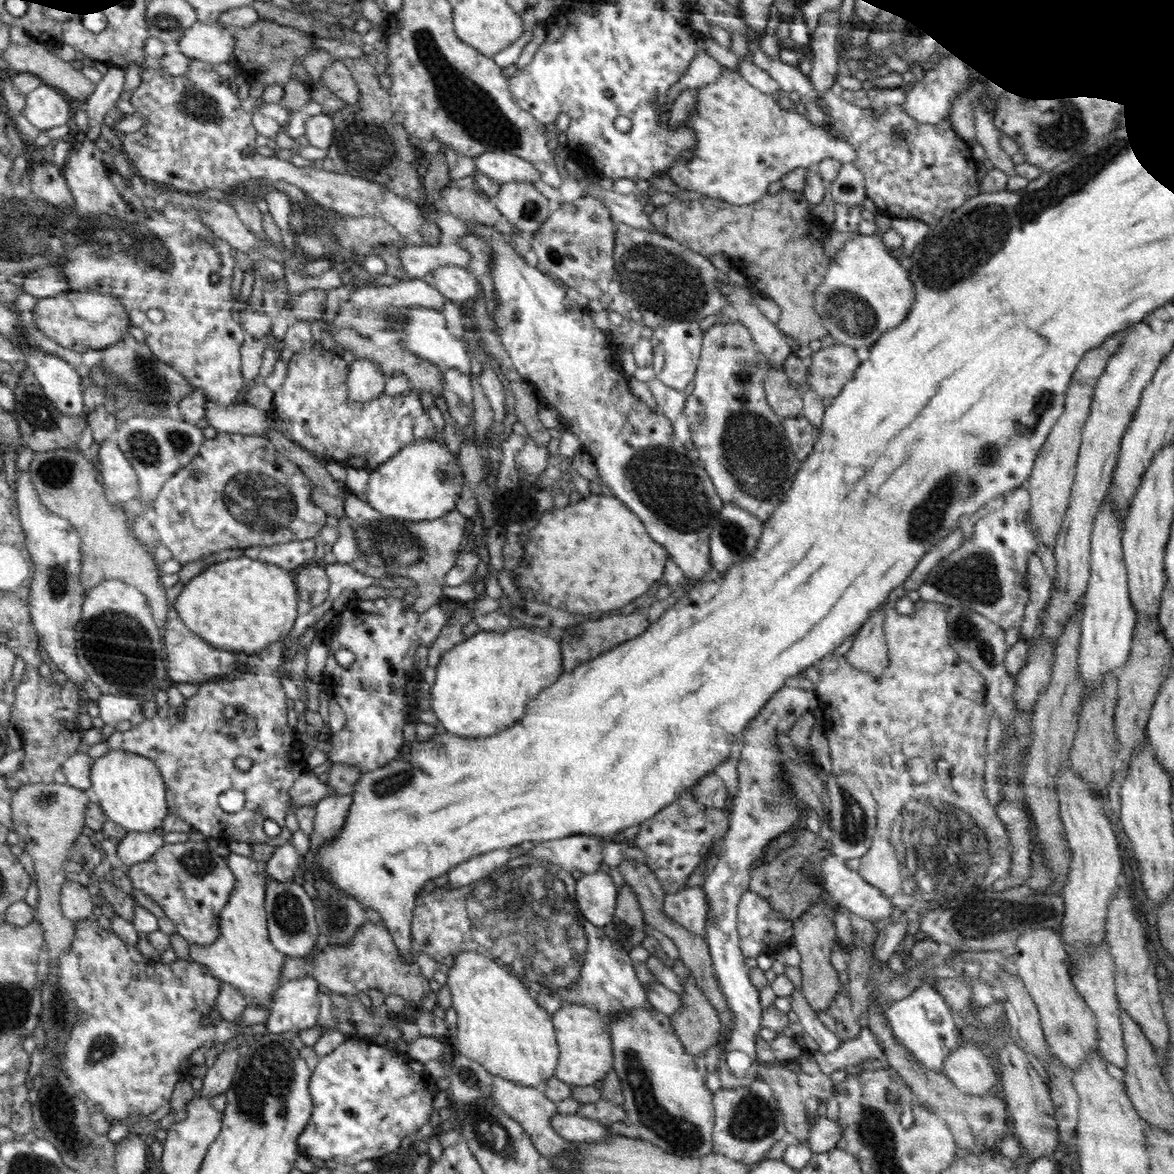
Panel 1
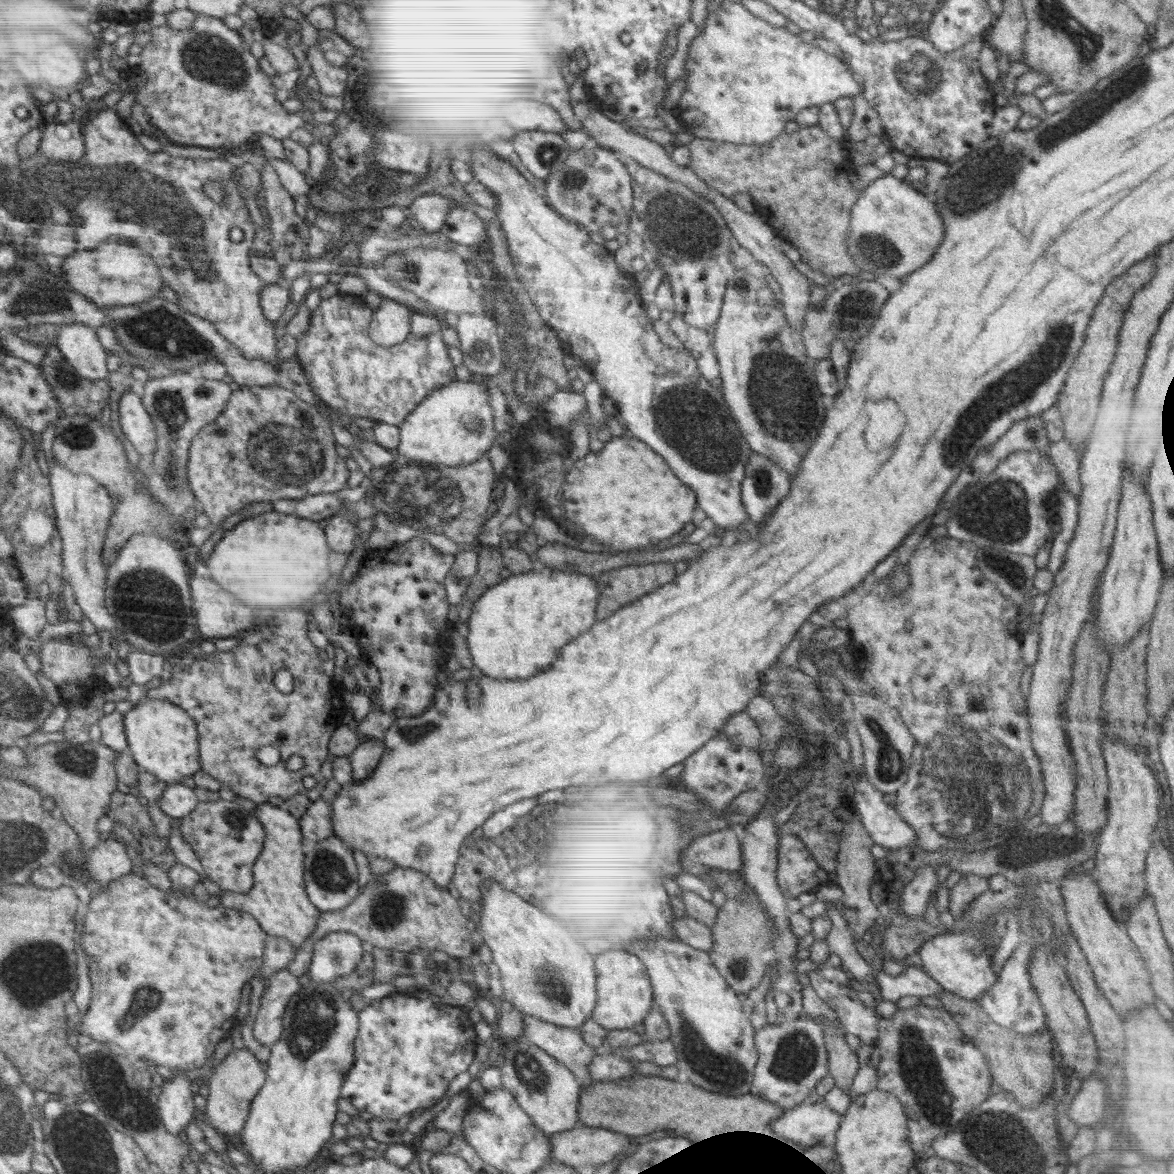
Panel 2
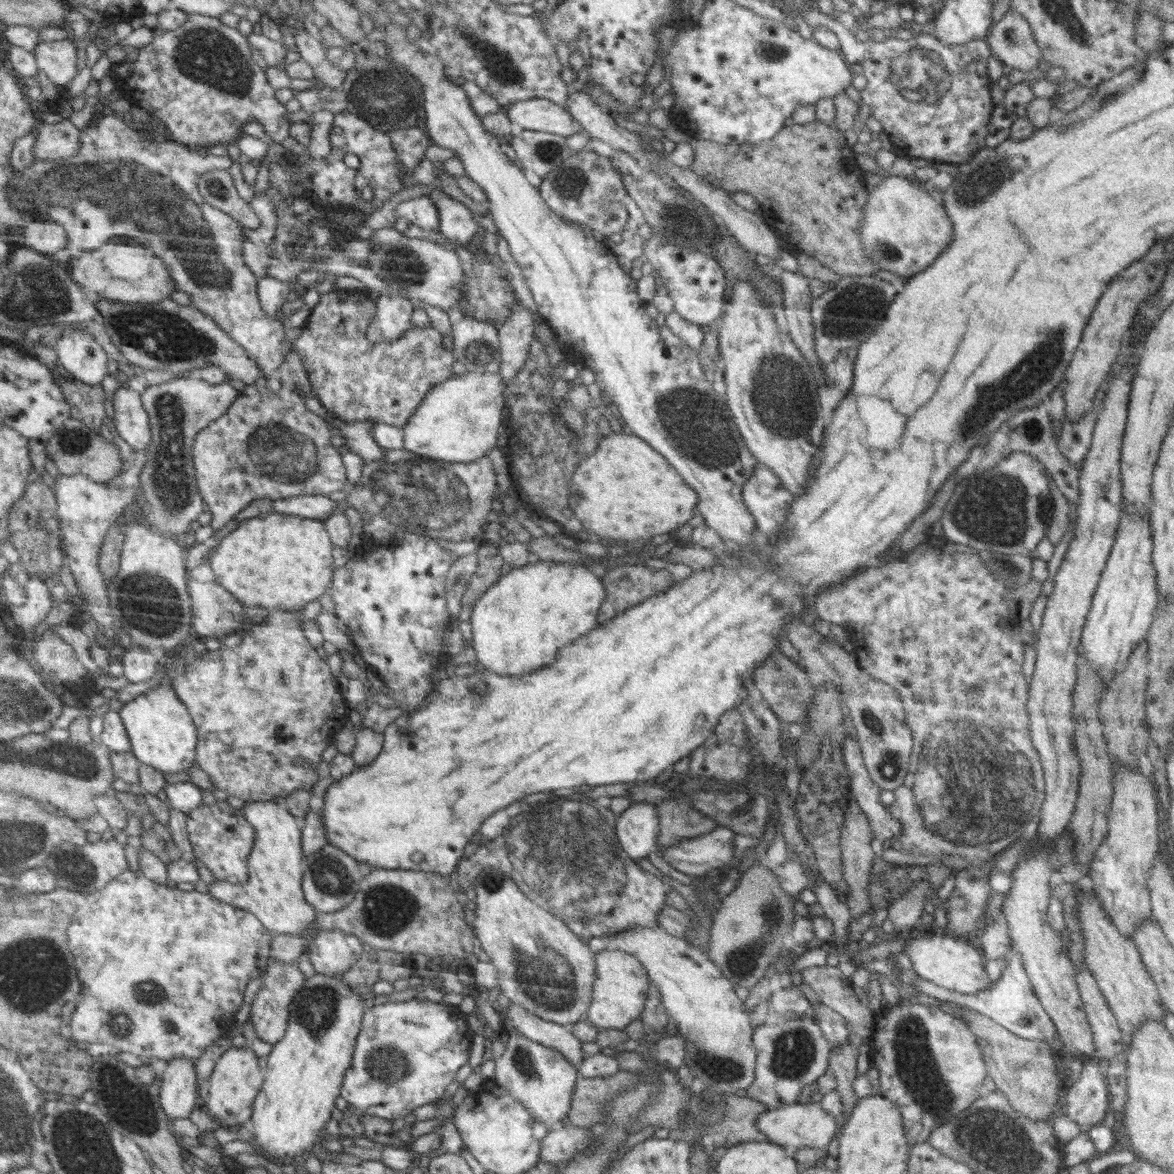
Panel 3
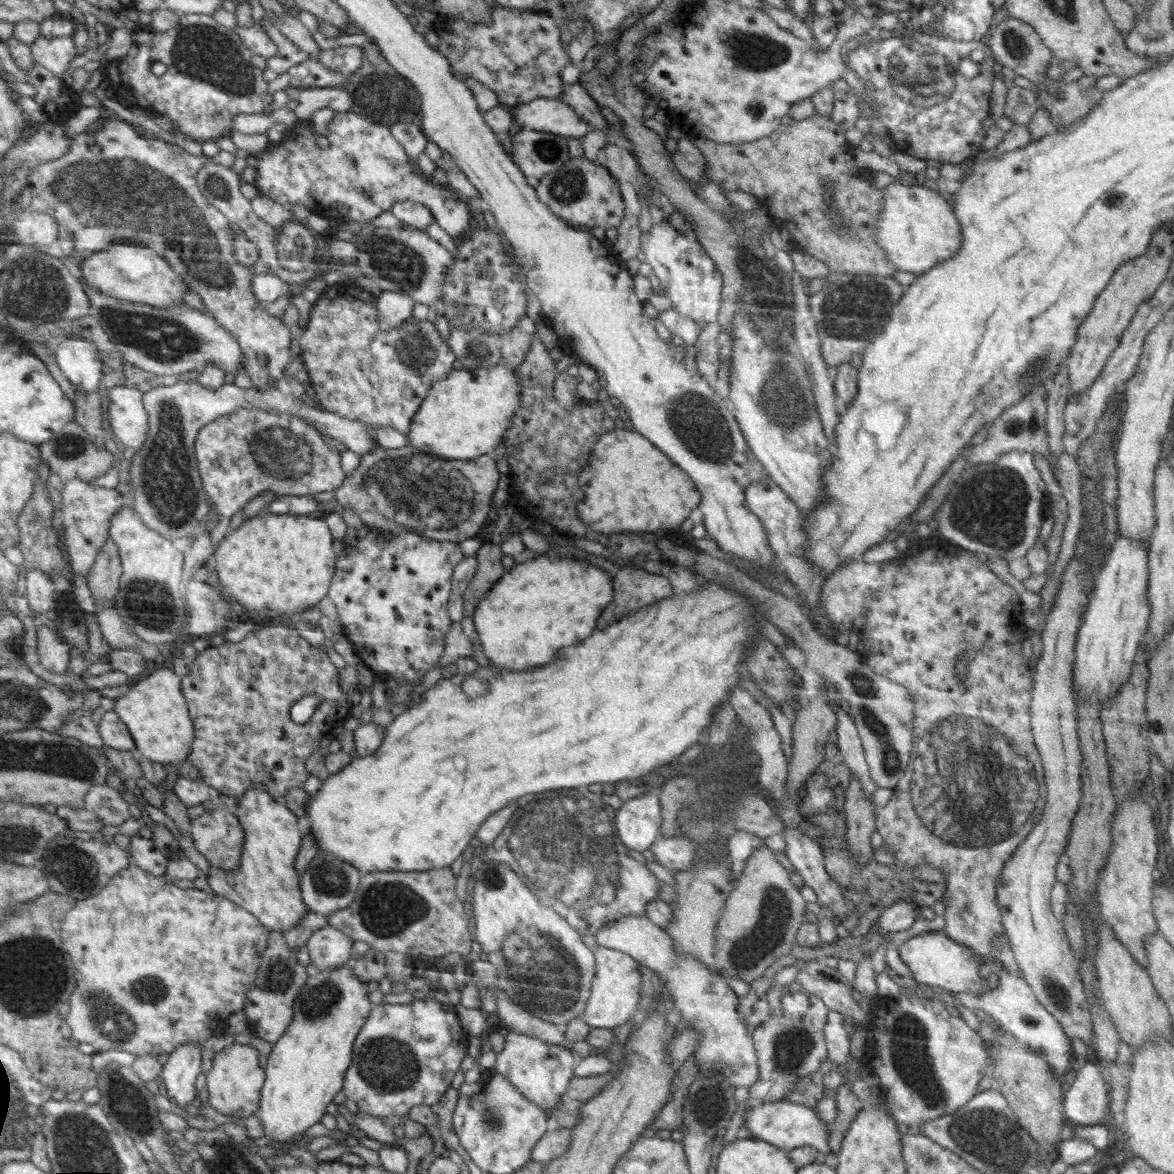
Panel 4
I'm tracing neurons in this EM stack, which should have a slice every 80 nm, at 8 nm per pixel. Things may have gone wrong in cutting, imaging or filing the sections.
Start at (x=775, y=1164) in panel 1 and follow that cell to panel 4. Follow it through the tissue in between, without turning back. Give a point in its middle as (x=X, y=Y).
(x=785, y=1124)

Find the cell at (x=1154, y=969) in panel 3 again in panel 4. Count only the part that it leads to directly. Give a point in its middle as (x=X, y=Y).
(x=1166, y=973)

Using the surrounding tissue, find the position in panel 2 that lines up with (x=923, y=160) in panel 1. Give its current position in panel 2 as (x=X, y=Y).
(x=940, y=95)

